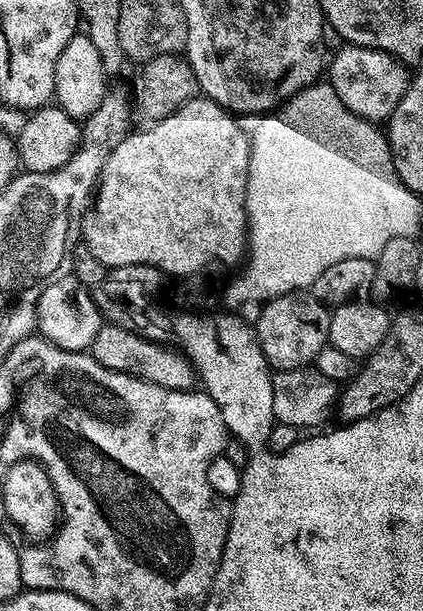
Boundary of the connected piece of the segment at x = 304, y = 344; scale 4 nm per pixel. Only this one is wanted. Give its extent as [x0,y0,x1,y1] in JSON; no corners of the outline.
[256,293,331,371]

